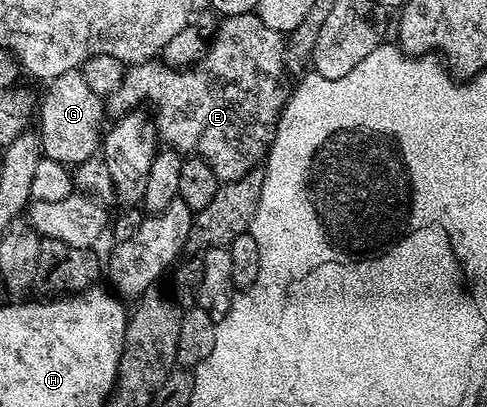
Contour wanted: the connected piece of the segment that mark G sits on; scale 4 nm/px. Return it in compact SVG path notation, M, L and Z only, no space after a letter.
M79 69L65 71L64 74L60 74L54 80L49 81L45 88L46 92L43 98L42 96L40 98L36 116L36 122L38 120L40 124L38 137L43 156L52 158L54 161L60 161L67 166L77 166L86 160L93 159L97 155L102 142L101 134L104 130L102 120L106 118L106 106L103 97L92 91Z

